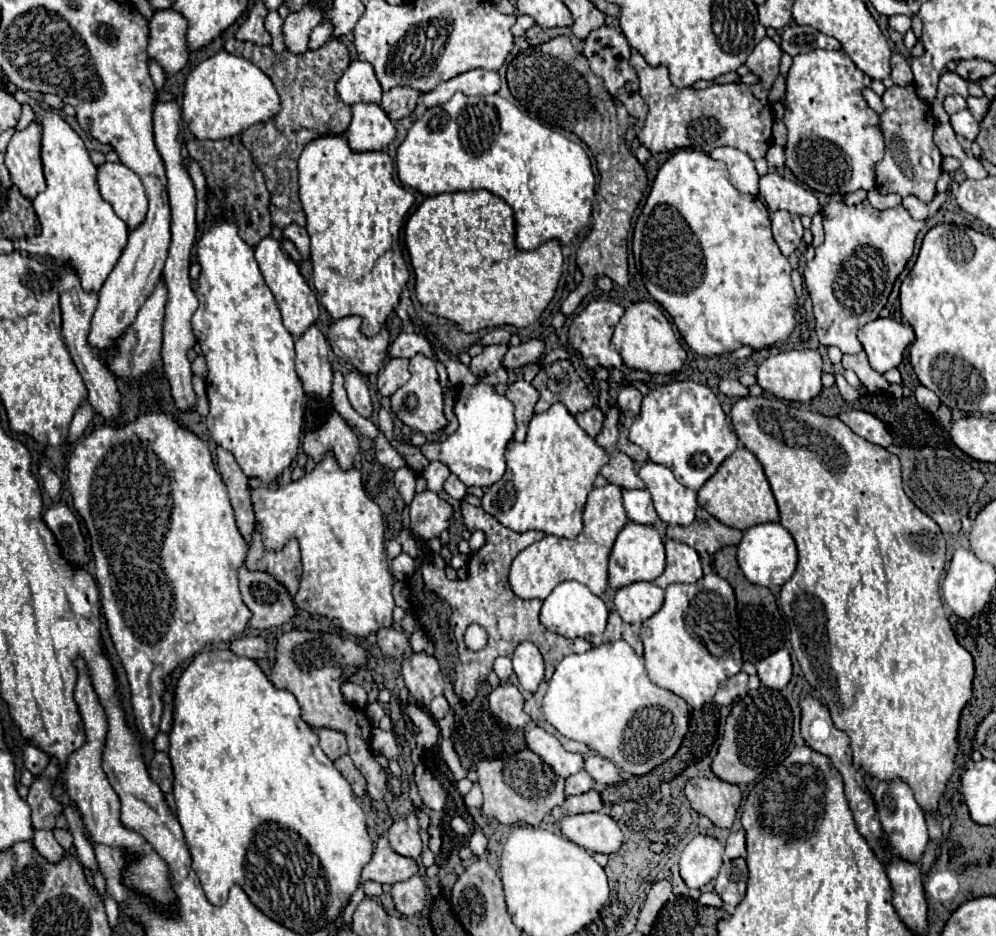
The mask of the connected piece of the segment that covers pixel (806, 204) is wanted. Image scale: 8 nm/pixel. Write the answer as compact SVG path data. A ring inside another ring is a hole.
M766 174L760 178L760 196L770 212L788 210L798 216L814 216L820 212L818 198L810 190L782 178L780 174Z

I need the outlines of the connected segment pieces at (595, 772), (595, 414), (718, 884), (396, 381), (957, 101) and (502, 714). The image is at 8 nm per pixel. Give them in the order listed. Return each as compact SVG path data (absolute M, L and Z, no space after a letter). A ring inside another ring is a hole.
M598 754L586 756L584 768L598 784L618 784L618 780L620 780L616 764L606 760L606 758L602 758L602 756L598 756Z
M592 406L590 410L586 410L586 412L582 412L582 414L576 414L576 422L580 424L580 428L582 428L588 436L594 438L594 436L600 432L602 424L604 424L604 414L602 414L596 406Z
M744 858L726 860L720 868L718 878L714 880L714 888L728 906L738 906L746 894L748 870Z
M392 358L384 370L378 376L378 392L382 396L392 396L400 386L404 386L408 382L408 362L406 358Z
M952 94L952 96L946 96L946 98L944 98L944 110L946 110L948 114L954 114L954 112L958 112L958 110L962 110L962 108L966 108L966 100L964 100L962 96Z
M500 682L498 688L494 688L488 696L490 710L508 726L522 728L530 722L530 716L522 710L524 698L520 690L510 682Z

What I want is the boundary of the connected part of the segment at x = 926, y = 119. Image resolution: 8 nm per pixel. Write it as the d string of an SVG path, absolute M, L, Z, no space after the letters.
M892 86L882 96L884 114L880 126L884 132L884 160L876 164L876 188L882 194L896 192L904 196L918 196L922 202L932 202L936 196L936 180L942 174L942 154L932 140L934 118L930 106L918 98L914 86Z

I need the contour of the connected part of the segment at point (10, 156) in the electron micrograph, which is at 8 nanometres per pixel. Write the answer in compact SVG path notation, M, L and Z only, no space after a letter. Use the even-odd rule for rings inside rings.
M34 120L28 128L12 136L6 150L6 168L10 178L28 198L36 198L46 188L40 160L40 136L40 122Z

